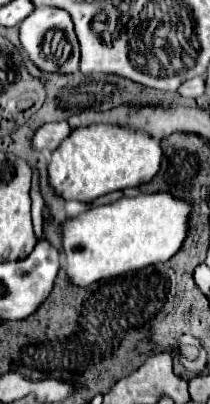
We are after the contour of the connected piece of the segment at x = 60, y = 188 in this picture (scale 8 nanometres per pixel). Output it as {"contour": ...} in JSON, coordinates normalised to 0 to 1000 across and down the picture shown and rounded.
{"contour":[[[452,307],[414,317],[367,317],[252,376],[252,396],[233,406],[233,460],[300,495],[433,505],[490,480],[633,460],[652,465],[710,450],[748,431],[757,406],[767,361],[719,337],[567,312]]]}

